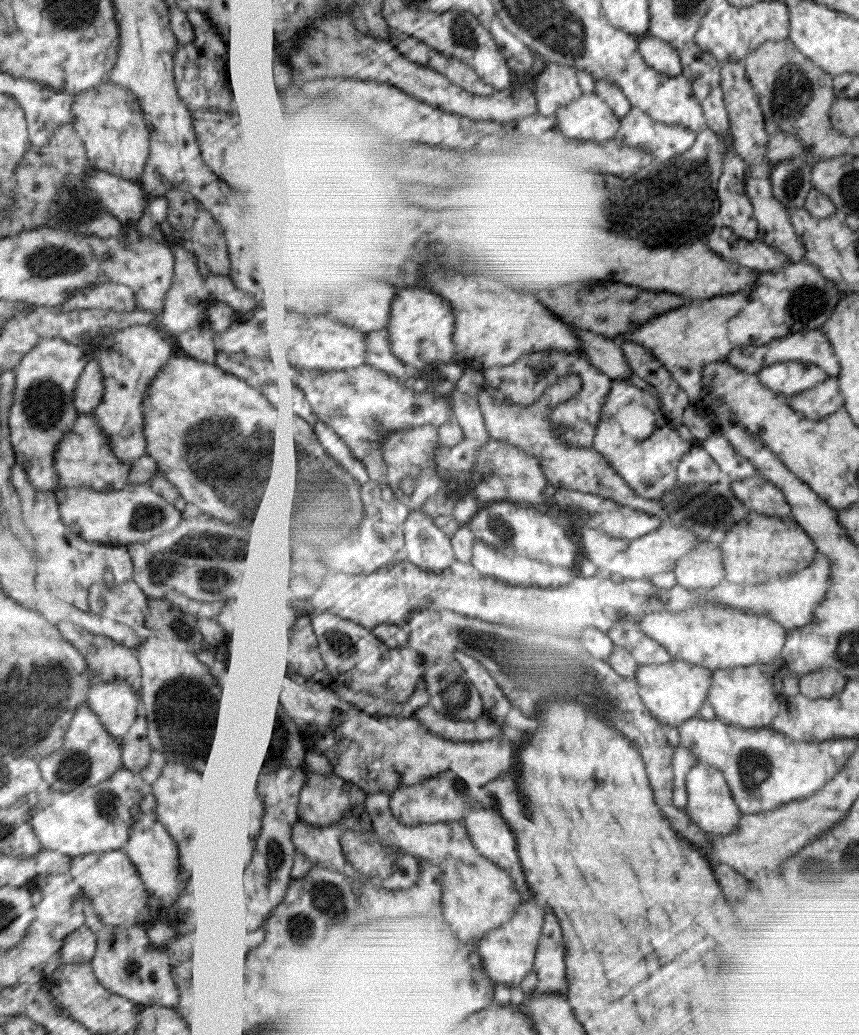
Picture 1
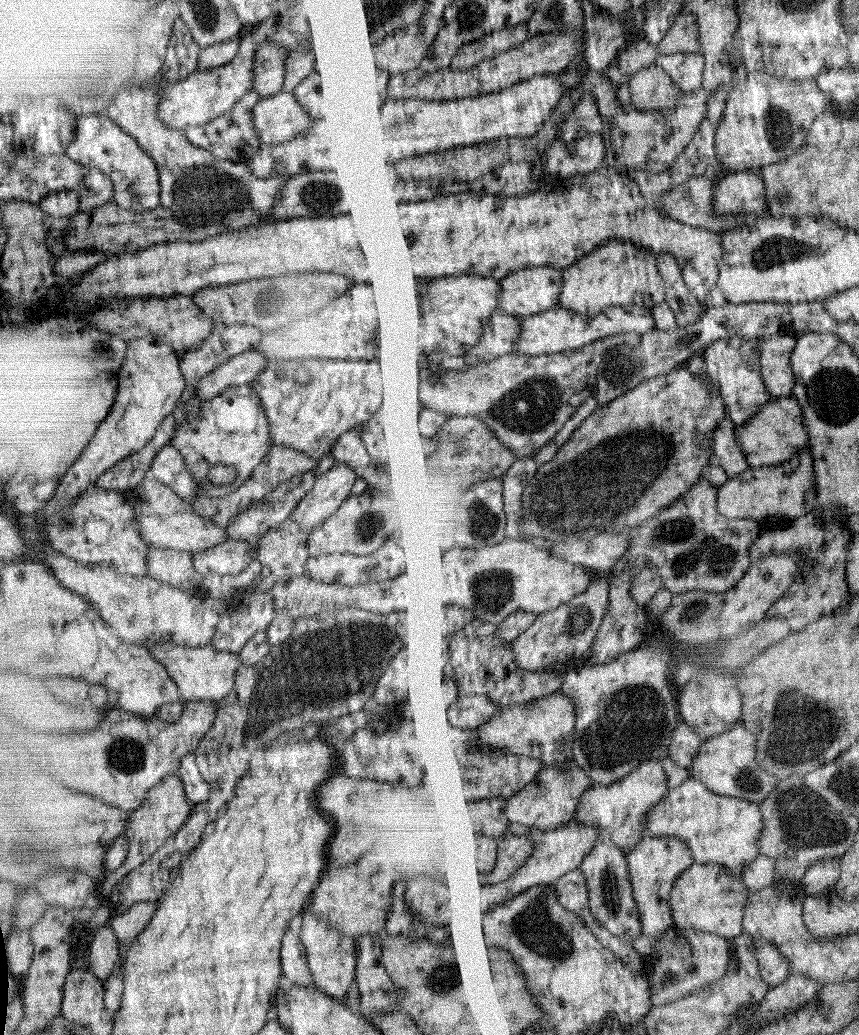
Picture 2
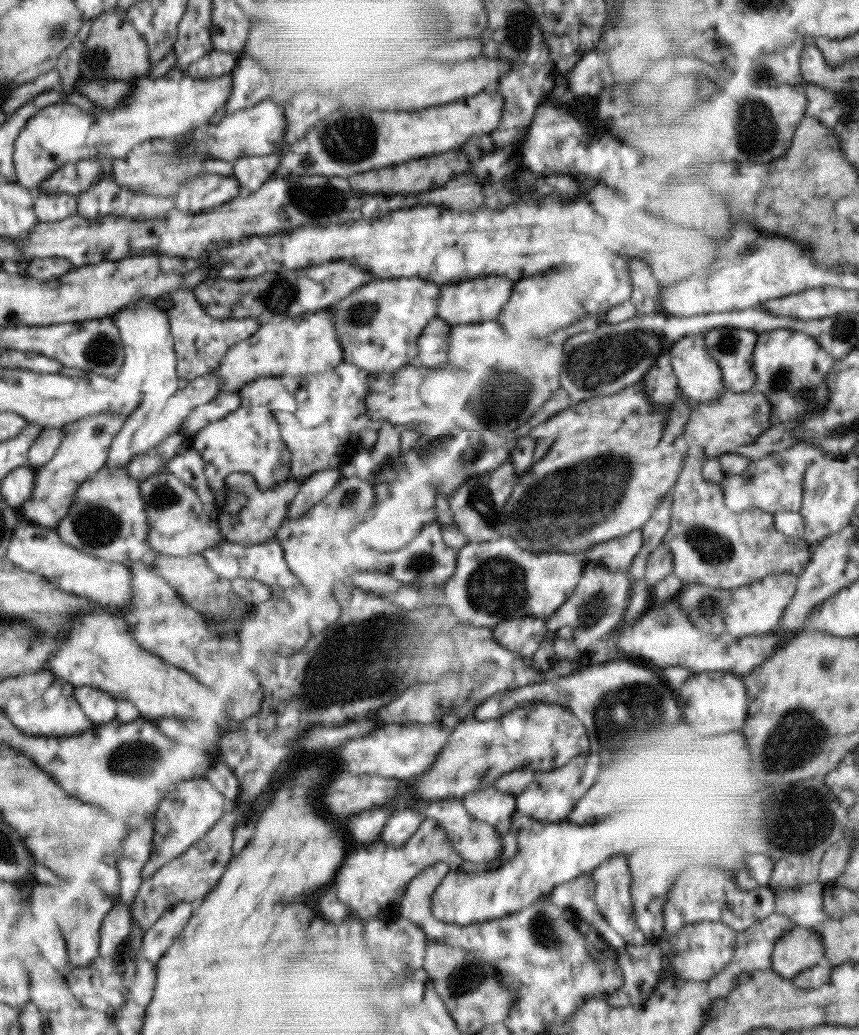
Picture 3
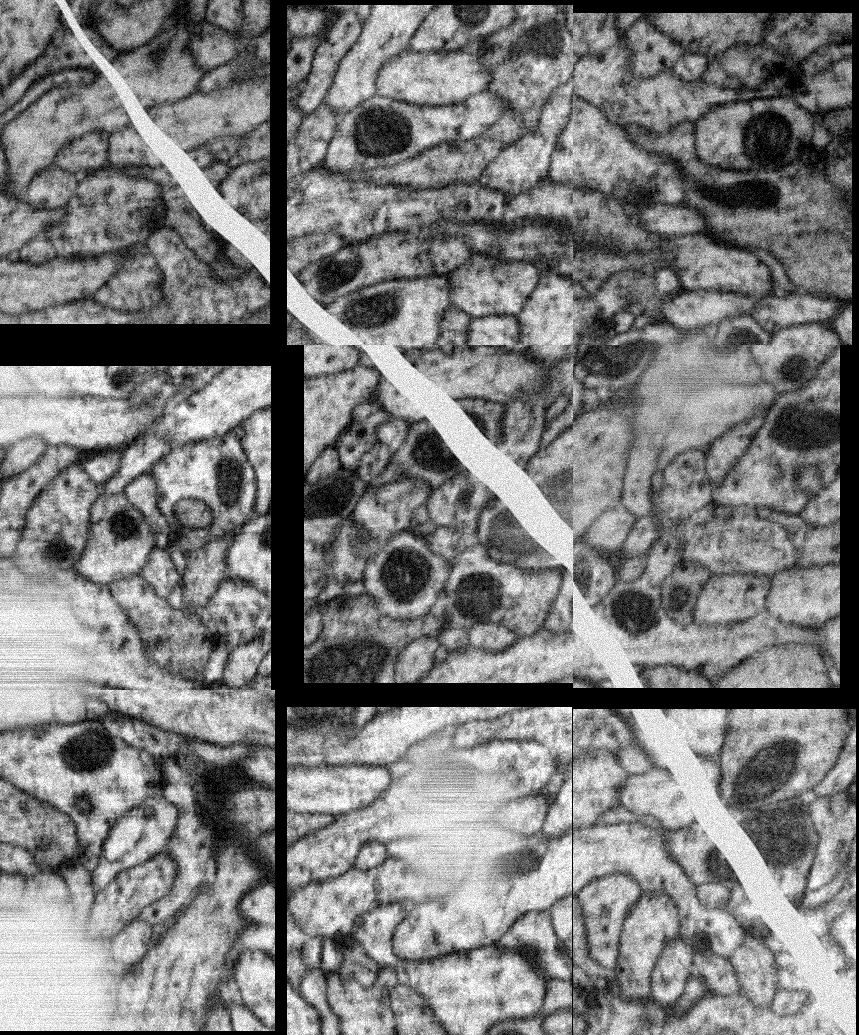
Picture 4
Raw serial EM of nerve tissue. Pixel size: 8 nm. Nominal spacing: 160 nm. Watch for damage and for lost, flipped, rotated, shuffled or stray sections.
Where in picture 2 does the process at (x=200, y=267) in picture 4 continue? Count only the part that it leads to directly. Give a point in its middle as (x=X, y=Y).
(x=226, y=341)

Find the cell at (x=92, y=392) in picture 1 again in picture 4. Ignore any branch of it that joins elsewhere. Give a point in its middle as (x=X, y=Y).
(x=740, y=343)

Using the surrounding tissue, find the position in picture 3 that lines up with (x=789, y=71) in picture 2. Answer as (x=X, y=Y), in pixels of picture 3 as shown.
(x=767, y=64)

